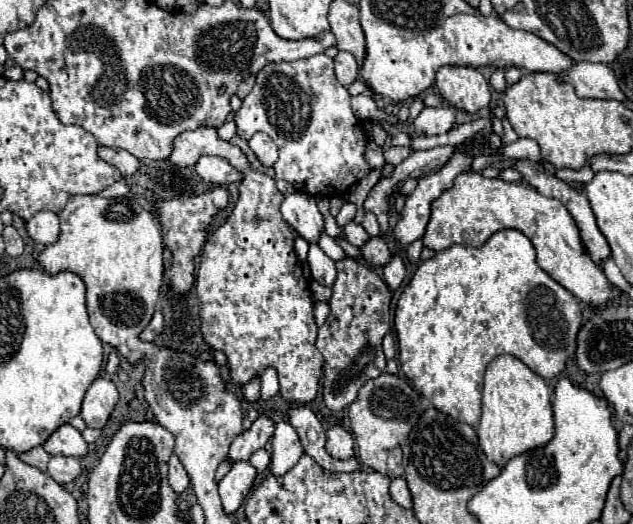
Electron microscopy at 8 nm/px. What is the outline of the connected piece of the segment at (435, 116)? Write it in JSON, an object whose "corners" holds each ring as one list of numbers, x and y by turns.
{"corners":[[442,105,440,109,424,107,422,113,414,119,414,129,418,135,444,135,454,127,456,109]]}

